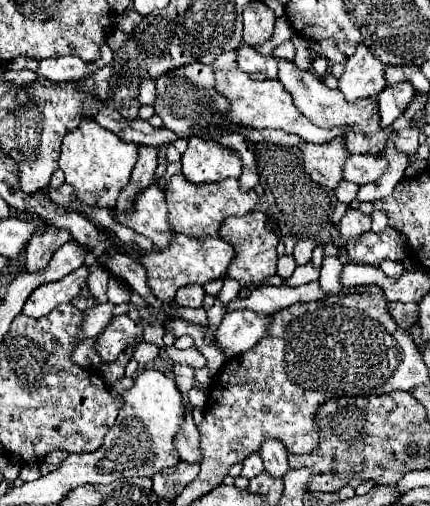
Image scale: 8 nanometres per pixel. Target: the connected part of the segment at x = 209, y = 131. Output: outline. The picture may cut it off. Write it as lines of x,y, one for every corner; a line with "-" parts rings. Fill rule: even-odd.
193,62
181,68
169,70
167,74
155,80
155,88
157,88
157,98
153,102
153,108
155,108
155,114
161,116
165,128
175,132
179,138
191,138
191,136
209,138
239,152
243,160
243,174
239,176
239,188
247,192
259,182
257,164
255,164
255,144
245,138
243,130
227,132
227,128
231,126
229,114
227,114
229,100
225,100
225,96
219,96
219,92
215,90
215,72
211,66

